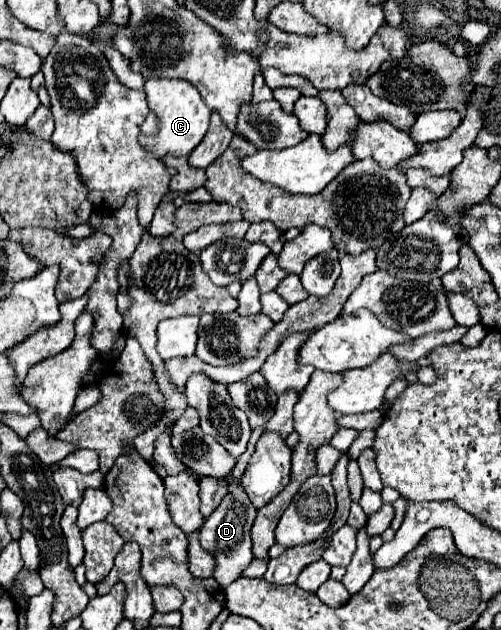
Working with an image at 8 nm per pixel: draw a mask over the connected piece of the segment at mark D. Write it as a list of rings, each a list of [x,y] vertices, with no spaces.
[[[233,486],[229,494],[223,498],[219,508],[205,520],[205,524],[199,530],[201,546],[213,554],[215,558],[215,570],[213,578],[219,582],[221,588],[227,588],[231,582],[243,576],[243,570],[251,564],[253,552],[251,552],[251,526],[255,520],[255,506],[251,506],[251,500],[247,500],[247,494],[243,492],[243,486]]]

